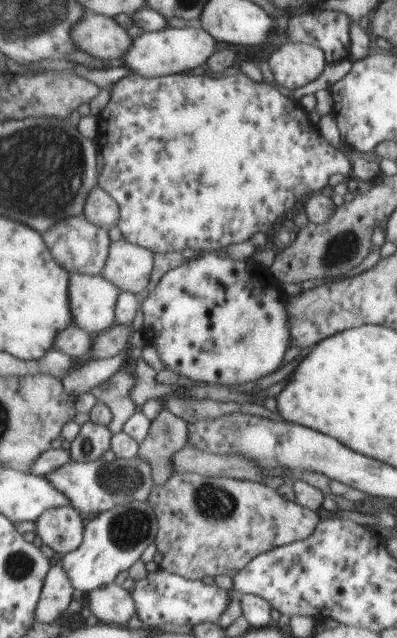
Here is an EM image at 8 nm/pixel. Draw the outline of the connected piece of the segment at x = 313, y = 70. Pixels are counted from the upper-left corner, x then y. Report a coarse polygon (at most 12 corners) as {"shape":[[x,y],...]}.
{"shape":[[287,42],[268,59],[290,91],[318,78],[323,51]]}

